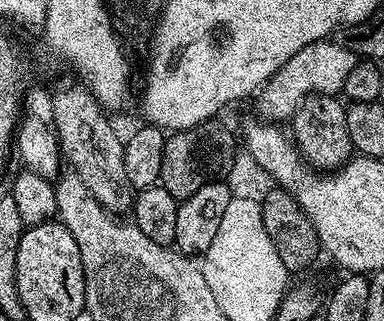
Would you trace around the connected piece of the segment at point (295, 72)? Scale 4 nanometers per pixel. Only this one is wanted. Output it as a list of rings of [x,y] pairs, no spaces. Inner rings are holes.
[[[335,39],[310,42],[310,46],[302,46],[286,66],[282,66],[264,83],[256,104],[265,112],[263,115],[272,122],[291,121],[292,115],[302,106],[302,102],[313,94],[317,96],[336,96],[343,93],[344,83],[350,70],[358,63],[358,58],[346,46],[336,43]],[[284,120],[284,121],[280,121]]]

